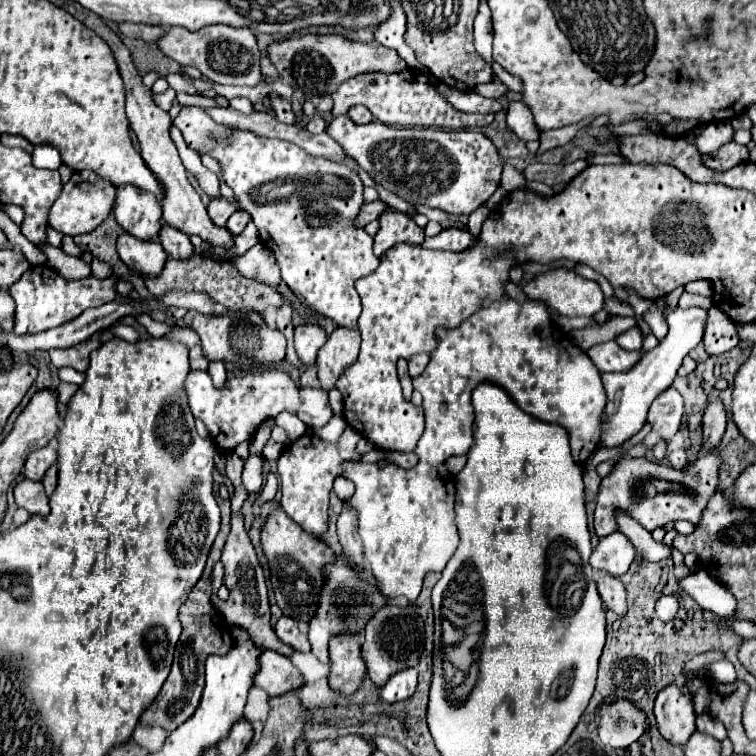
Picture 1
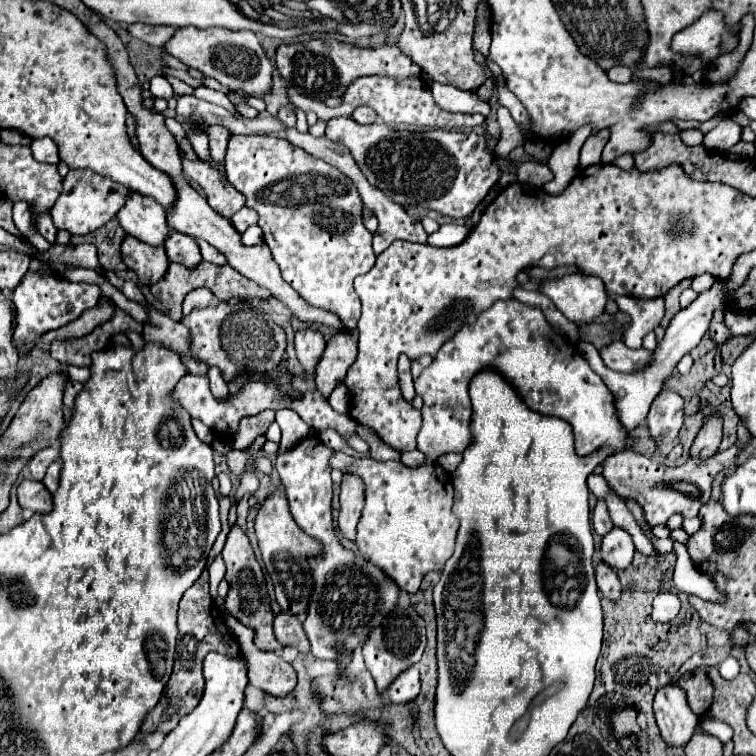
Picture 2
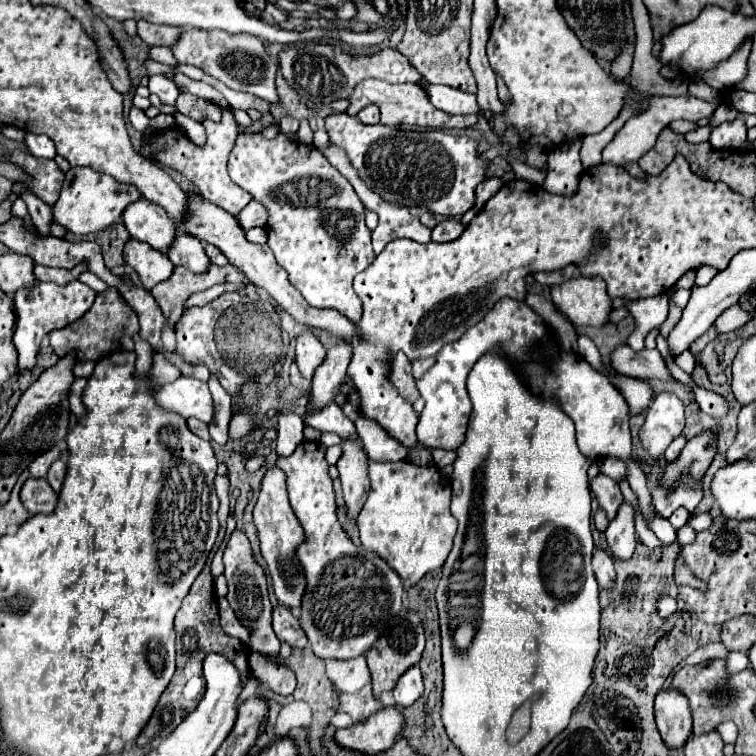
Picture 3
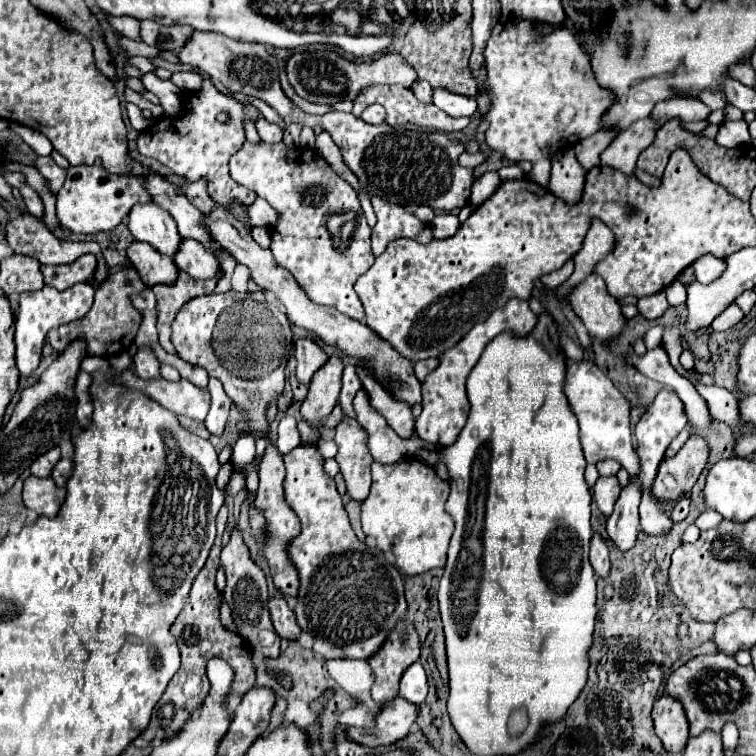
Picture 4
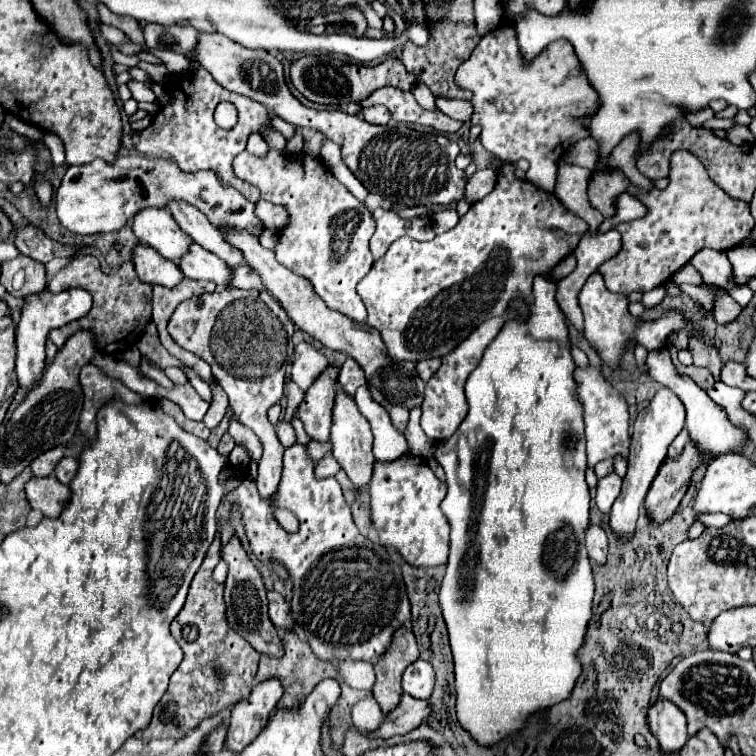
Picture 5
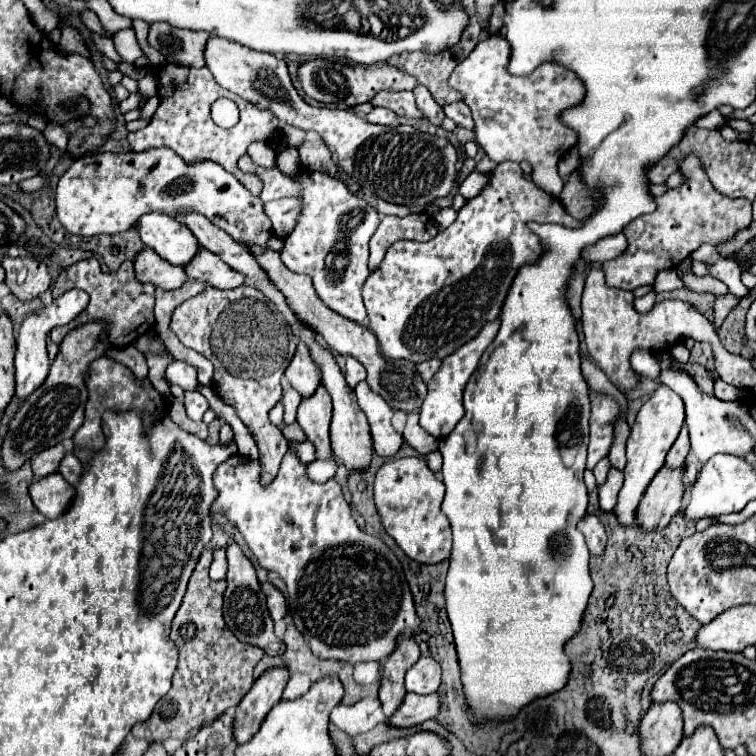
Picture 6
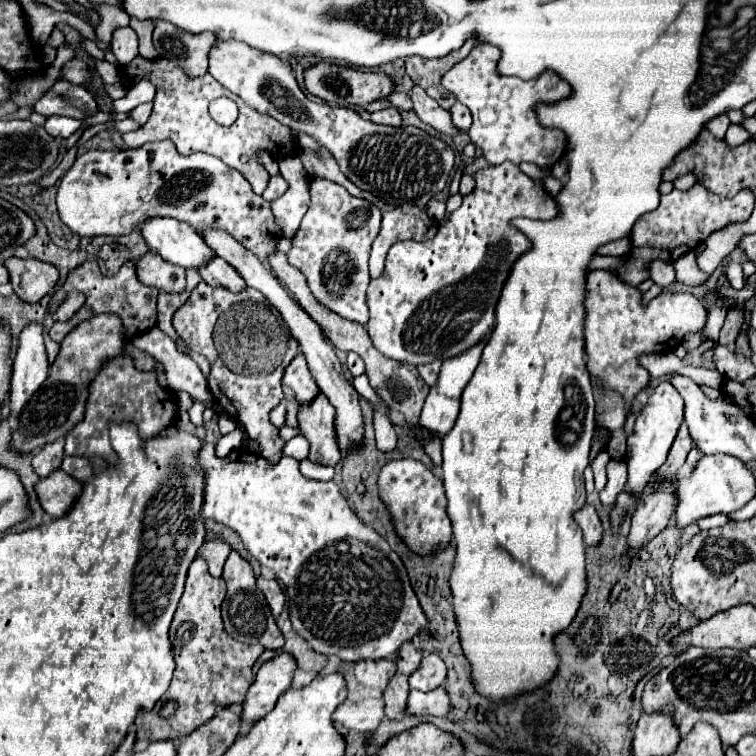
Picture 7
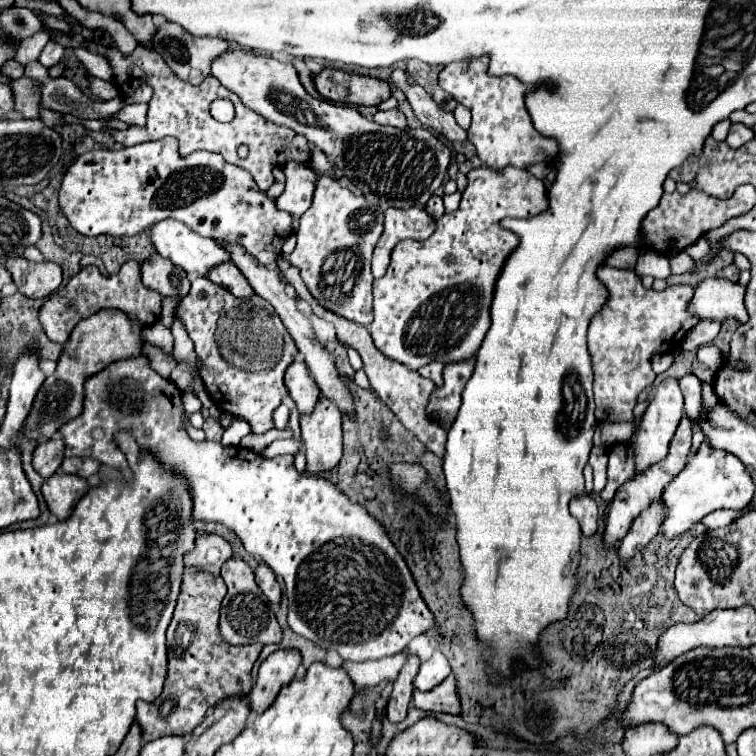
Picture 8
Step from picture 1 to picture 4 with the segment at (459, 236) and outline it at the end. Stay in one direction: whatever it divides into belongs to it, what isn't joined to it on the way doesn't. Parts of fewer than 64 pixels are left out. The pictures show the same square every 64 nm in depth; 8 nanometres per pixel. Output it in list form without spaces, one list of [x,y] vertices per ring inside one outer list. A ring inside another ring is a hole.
[[[442,214],[442,216],[436,216],[432,222],[432,230],[434,230],[436,240],[450,238],[452,234],[456,234],[458,228],[460,228],[460,220],[456,214]]]

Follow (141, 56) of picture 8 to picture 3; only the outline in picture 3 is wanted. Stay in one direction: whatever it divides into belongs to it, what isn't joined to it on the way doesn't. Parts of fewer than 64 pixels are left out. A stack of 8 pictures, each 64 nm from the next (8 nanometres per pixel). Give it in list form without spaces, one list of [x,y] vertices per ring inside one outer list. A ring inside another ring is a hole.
[[[222,110],[222,122],[204,122],[206,134],[208,134],[208,142],[204,148],[198,148],[196,144],[192,144],[192,140],[180,130],[180,128],[172,128],[172,130],[164,130],[162,136],[158,140],[154,140],[154,148],[160,148],[160,152],[156,154],[156,160],[162,166],[174,168],[178,172],[182,172],[202,194],[202,198],[206,198],[208,202],[220,206],[222,210],[226,210],[228,214],[236,216],[252,198],[248,196],[248,192],[244,192],[240,186],[232,184],[228,170],[226,170],[226,162],[228,162],[228,152],[232,150],[232,144],[236,140],[238,126],[234,116],[228,110]]]

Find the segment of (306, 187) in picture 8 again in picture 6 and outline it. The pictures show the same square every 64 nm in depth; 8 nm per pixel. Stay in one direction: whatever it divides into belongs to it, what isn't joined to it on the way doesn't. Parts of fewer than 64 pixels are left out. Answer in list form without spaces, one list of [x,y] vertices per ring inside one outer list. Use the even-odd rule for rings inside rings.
[[[288,146],[284,152],[278,154],[276,164],[280,170],[288,170],[288,176],[296,176],[300,160],[298,160],[298,150],[294,146]],[[274,200],[264,204],[264,214],[270,218],[272,230],[278,238],[288,236],[288,230],[296,226],[296,212],[300,212],[296,200]]]

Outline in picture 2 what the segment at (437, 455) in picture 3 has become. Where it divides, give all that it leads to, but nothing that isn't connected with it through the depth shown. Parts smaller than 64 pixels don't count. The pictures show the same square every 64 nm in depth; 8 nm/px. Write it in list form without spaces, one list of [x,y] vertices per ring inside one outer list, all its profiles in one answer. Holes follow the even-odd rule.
[[[444,454],[438,458],[438,464],[448,470],[448,472],[454,472],[458,468],[458,464],[462,462],[462,454]]]

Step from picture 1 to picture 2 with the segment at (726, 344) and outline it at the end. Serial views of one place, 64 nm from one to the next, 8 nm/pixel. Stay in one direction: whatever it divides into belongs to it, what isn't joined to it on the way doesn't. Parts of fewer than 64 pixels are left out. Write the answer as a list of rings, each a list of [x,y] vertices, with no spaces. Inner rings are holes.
[[[716,310],[714,312],[714,318],[710,322],[710,330],[708,330],[708,336],[712,338],[714,346],[722,346],[726,344],[730,338],[732,338],[732,332],[726,328],[724,324],[724,310]]]

